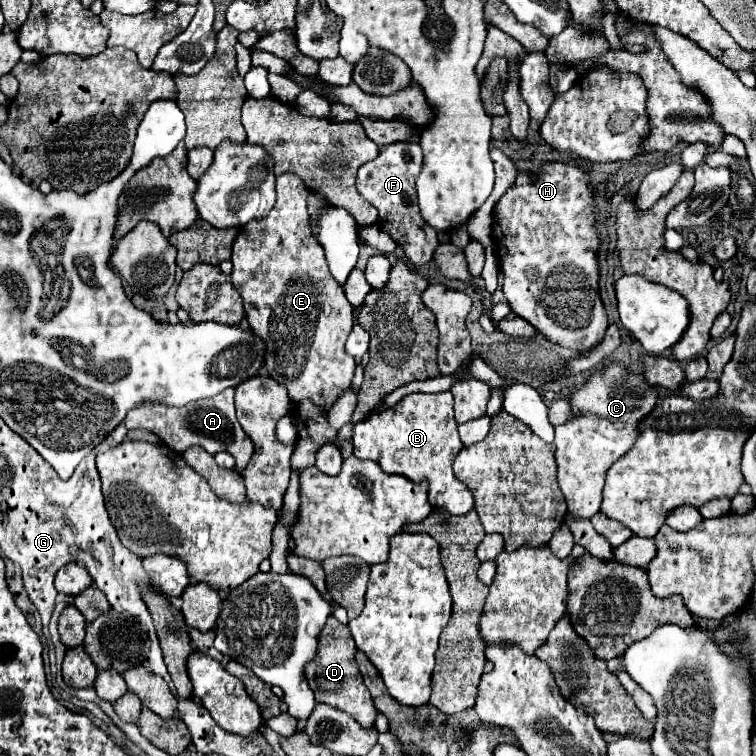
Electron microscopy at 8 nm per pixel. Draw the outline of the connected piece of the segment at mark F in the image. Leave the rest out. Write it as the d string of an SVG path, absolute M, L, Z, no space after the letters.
M401 141L401 143L381 147L379 157L369 161L367 165L361 165L361 171L357 173L357 191L365 195L373 207L377 207L381 229L389 233L397 245L403 247L405 257L411 261L415 269L425 267L433 259L433 253L439 245L437 231L425 225L417 209L415 181L421 171L421 159L423 159L423 153L417 143Z

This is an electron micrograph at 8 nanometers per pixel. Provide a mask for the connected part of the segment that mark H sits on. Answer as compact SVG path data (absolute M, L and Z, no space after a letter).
M561 161L543 163L539 171L531 171L531 169L519 171L517 179L515 179L515 185L499 199L499 203L493 209L493 245L495 245L495 253L497 253L497 261L499 261L499 271L503 273L503 293L505 293L507 303L511 305L511 309L519 317L527 319L543 337L547 337L549 341L559 343L563 347L575 349L575 351L587 351L587 349L593 349L595 345L599 345L603 335L605 335L605 331L607 331L607 325L609 325L603 301L599 297L599 259L597 259L597 255L599 255L601 235L599 235L599 231L595 227L597 215L599 215L599 211L593 207L591 177L583 169L567 165L567 163L561 163Z

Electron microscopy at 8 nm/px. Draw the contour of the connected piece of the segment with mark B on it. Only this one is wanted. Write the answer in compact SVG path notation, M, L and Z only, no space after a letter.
M449 391L411 393L395 405L395 411L373 413L353 427L353 455L357 459L377 461L385 473L397 473L415 483L427 479L431 505L447 509L451 515L465 515L473 509L473 495L455 479L451 467L461 447Z

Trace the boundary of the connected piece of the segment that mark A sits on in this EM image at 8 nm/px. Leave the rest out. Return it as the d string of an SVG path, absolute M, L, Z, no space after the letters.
M225 389L221 395L189 403L183 407L169 407L159 401L143 401L137 407L133 407L127 417L125 417L125 427L127 429L137 429L143 427L151 433L155 433L171 451L183 453L185 449L199 445L207 453L231 453L237 461L237 471L245 469L253 455L253 441L249 441L247 433L241 429L237 417L235 417L235 405L233 405L233 395L235 389Z

